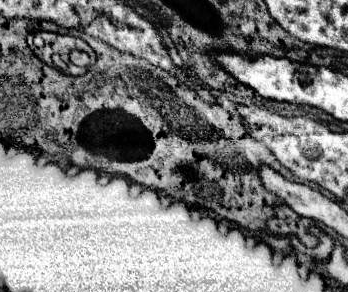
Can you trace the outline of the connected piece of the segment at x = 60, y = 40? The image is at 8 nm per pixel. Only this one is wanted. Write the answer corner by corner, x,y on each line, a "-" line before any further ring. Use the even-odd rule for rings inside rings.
33,31
29,33
27,37
27,43
29,47
35,51
35,55
51,65
51,55
53,53
59,53
61,59
67,63
67,73
71,75
83,75
87,69
85,67
75,67
71,61
69,61
69,53
73,49
79,49
79,51
85,51
89,57
91,57
91,65
95,63
95,53
93,49
79,37
71,37
71,35
59,35
59,33
49,33
49,31

